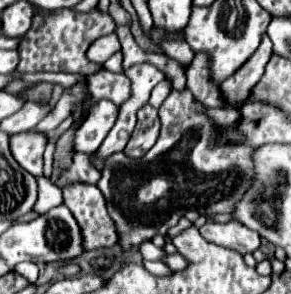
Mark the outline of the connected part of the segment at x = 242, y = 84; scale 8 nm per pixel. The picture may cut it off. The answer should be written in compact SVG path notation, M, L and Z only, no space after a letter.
M268 34L262 36L262 42L258 46L258 50L252 54L250 60L244 62L242 68L238 68L232 78L226 78L220 86L222 86L222 94L228 102L238 102L244 100L252 88L256 86L256 82L262 78L264 74L264 66L268 64L272 56L272 42L268 38Z

